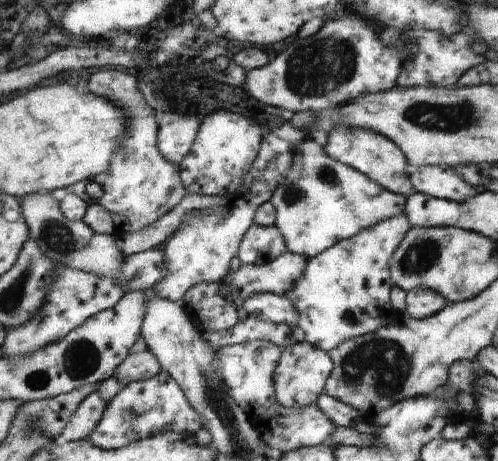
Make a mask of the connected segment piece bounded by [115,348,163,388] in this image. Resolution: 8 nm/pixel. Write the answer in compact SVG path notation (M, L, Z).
M148 348L132 354L117 368L116 376L123 388L136 381L145 381L158 376L163 371L160 359Z

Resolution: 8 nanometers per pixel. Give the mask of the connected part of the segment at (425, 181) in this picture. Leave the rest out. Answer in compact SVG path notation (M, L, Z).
M428 165L411 170L410 179L411 188L416 193L457 203L462 203L480 192L469 185L454 168L442 165Z

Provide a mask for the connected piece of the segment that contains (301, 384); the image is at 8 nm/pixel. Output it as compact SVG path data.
M302 339L283 349L278 370L275 371L275 395L285 407L316 405L320 394L326 391L326 382L334 370L334 361L328 351Z

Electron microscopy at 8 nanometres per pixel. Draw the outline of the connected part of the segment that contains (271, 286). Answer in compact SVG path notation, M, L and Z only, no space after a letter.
M288 251L267 265L241 264L237 271L228 273L222 284L230 292L238 291L244 301L256 293L284 296L302 276L306 261Z

